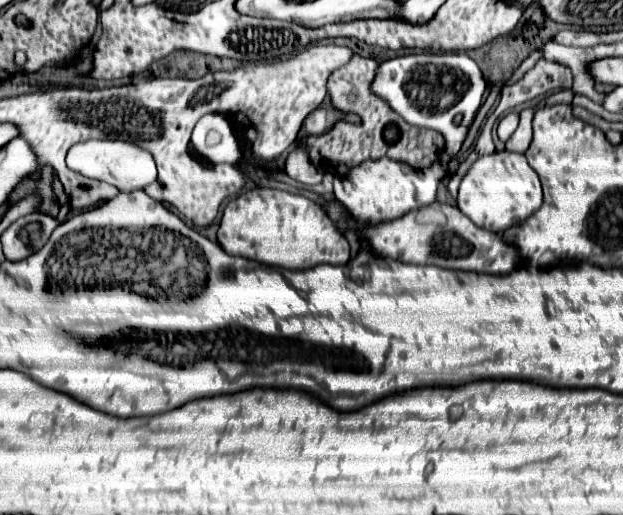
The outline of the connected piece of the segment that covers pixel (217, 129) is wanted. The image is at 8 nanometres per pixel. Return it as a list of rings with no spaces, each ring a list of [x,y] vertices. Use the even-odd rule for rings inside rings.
[[[205,114],[199,118],[191,134],[191,146],[211,164],[235,164],[243,156],[231,122],[223,114]]]

